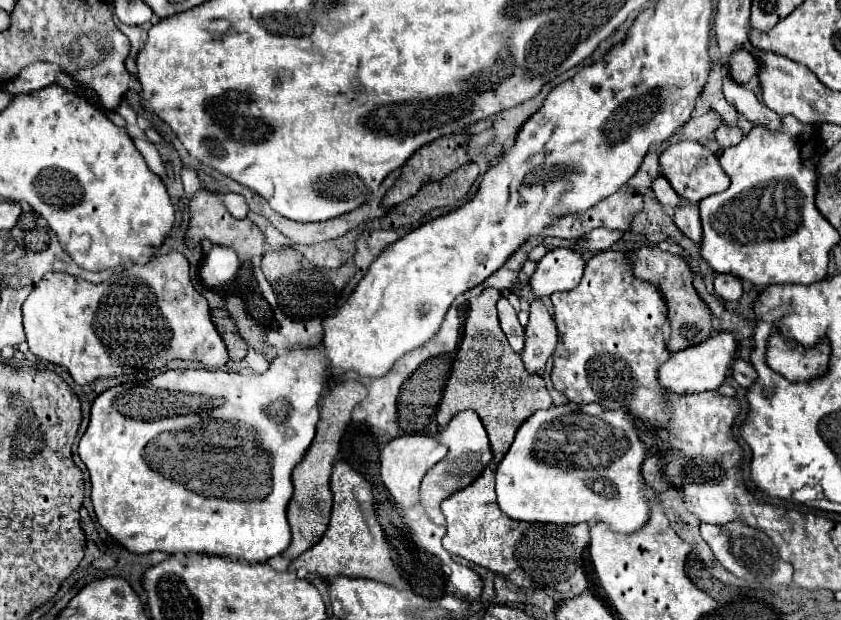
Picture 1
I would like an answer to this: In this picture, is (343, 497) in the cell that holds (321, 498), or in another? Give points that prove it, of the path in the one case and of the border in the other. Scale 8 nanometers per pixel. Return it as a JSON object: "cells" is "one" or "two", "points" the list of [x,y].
{"cells":"two","points":[[306,551],[312,548],[314,544],[317,544],[328,529],[333,506],[333,496],[329,481],[333,472],[333,463],[335,462]]}

